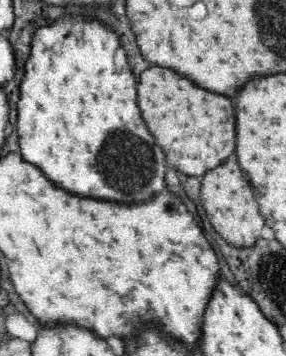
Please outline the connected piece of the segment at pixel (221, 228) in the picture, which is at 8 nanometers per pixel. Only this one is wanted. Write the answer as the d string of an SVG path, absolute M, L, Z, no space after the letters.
M231 154L227 158L225 166L219 166L205 174L200 186L200 202L209 216L213 228L233 246L253 246L261 237L261 230L265 226L265 220L259 212L259 206L255 202L251 185L247 182L241 166L237 164L237 156Z

